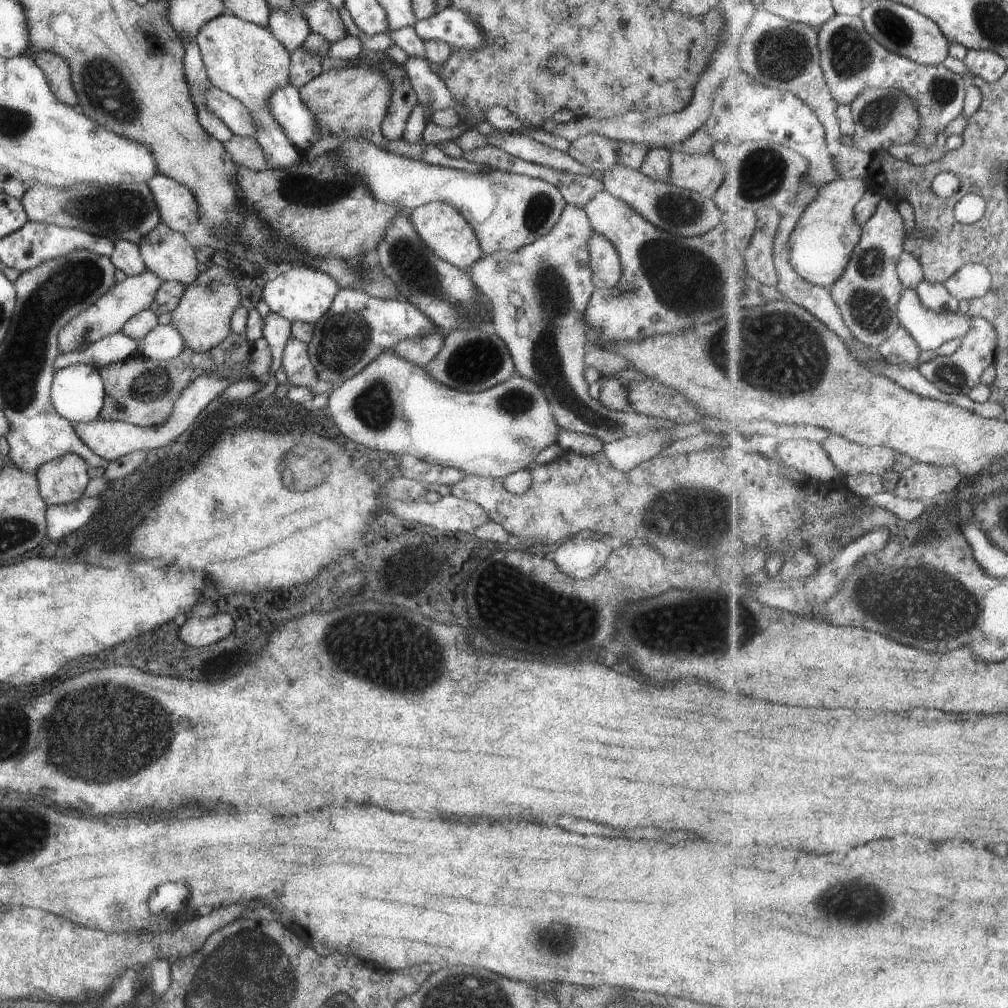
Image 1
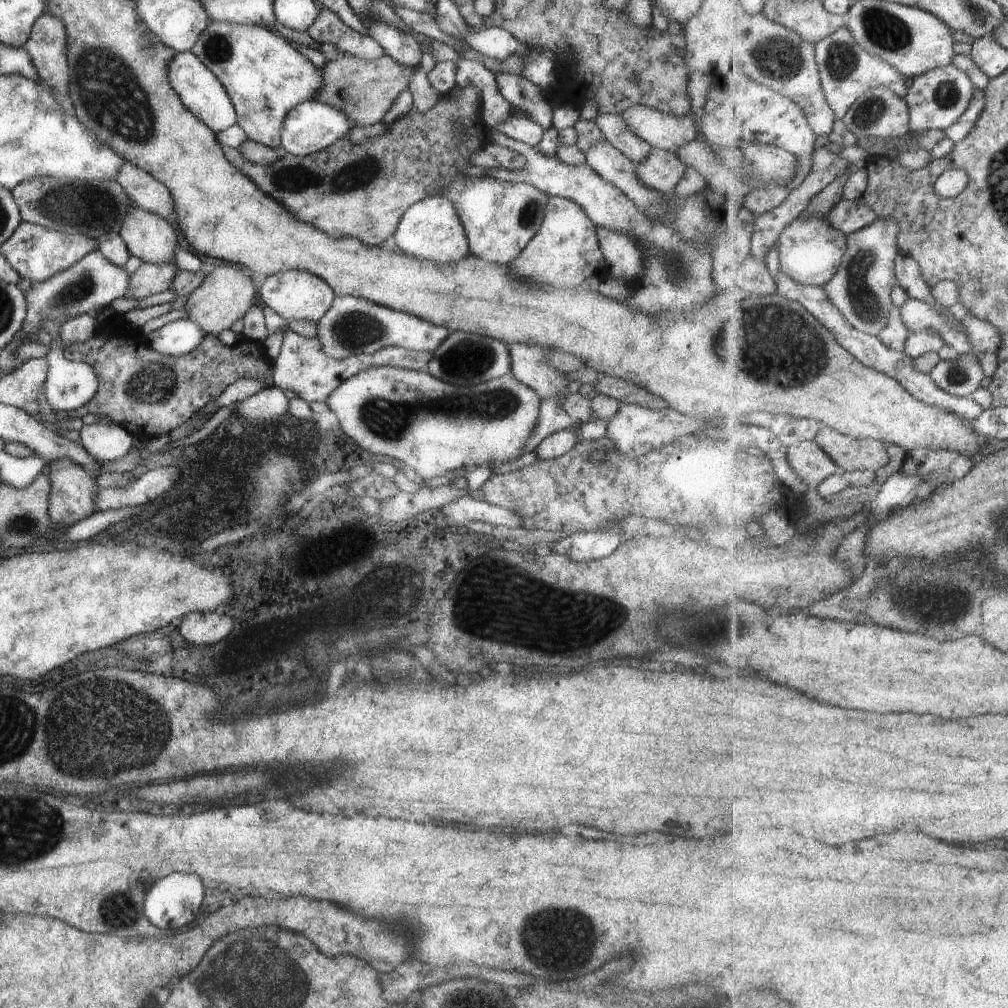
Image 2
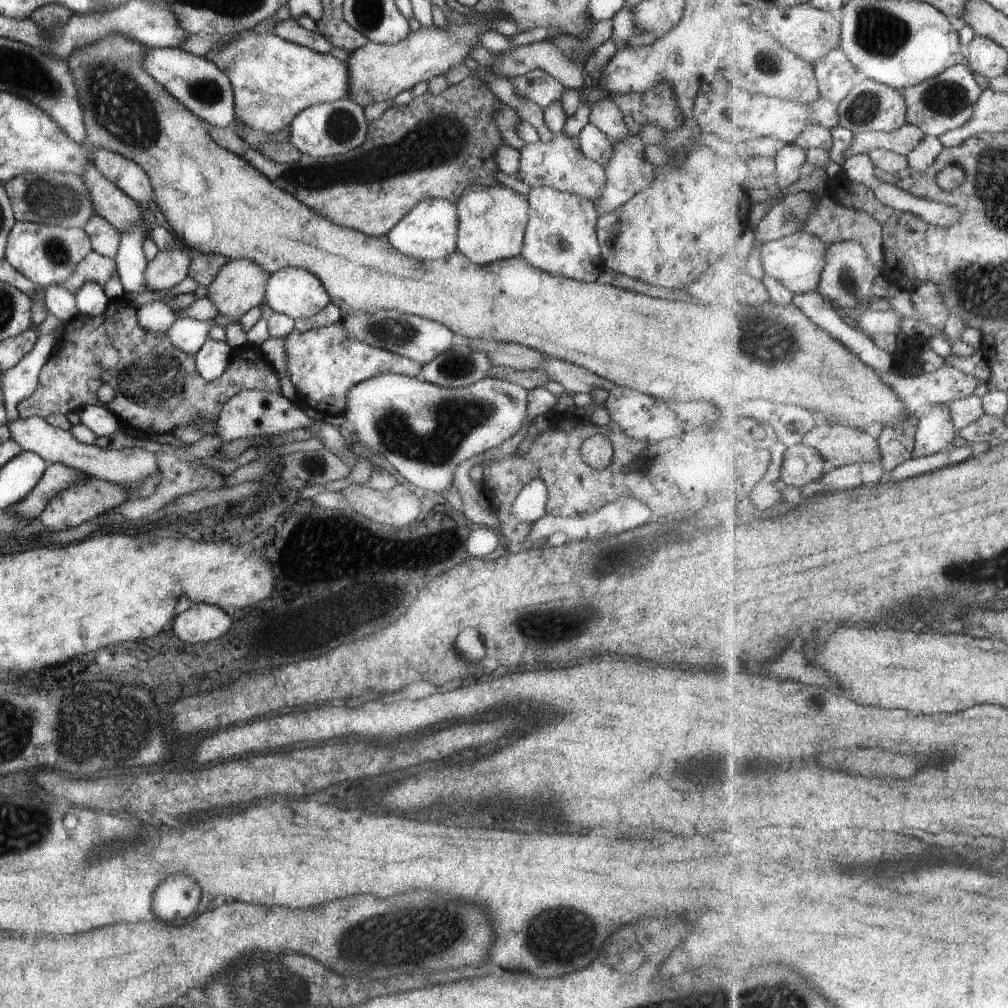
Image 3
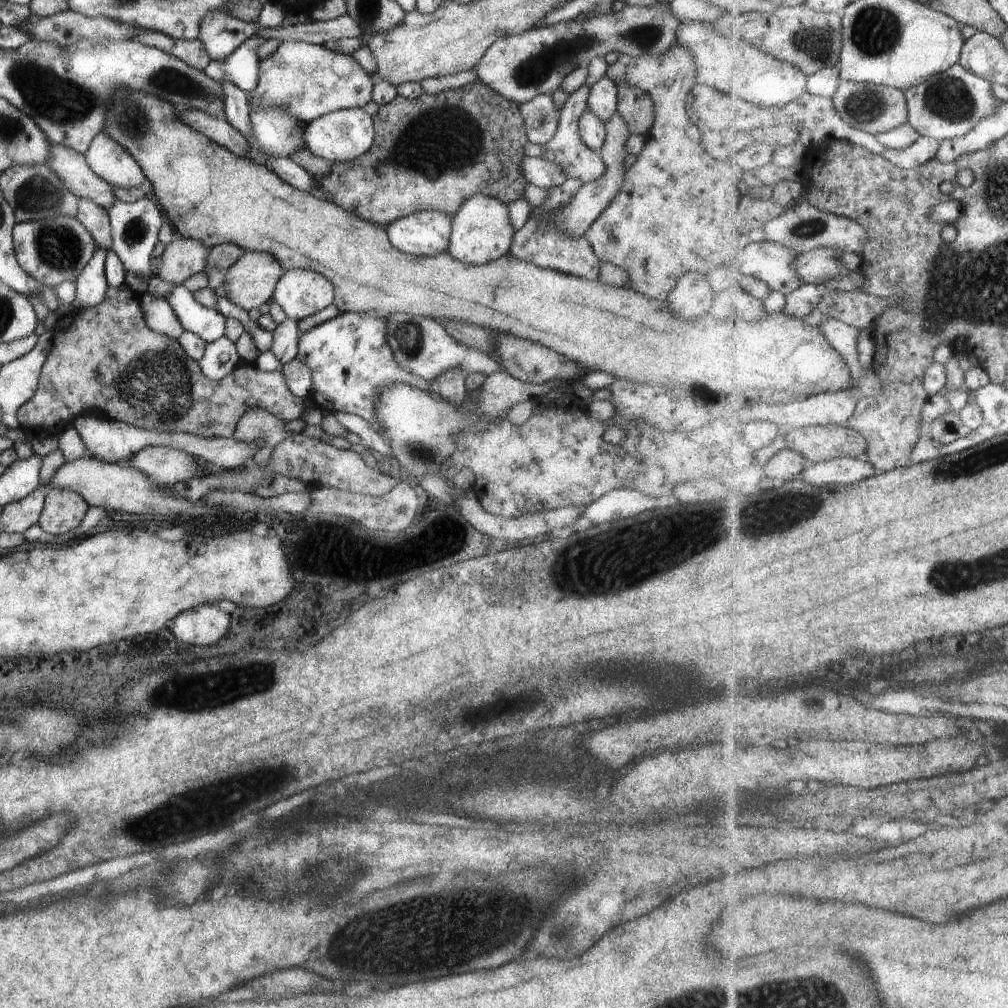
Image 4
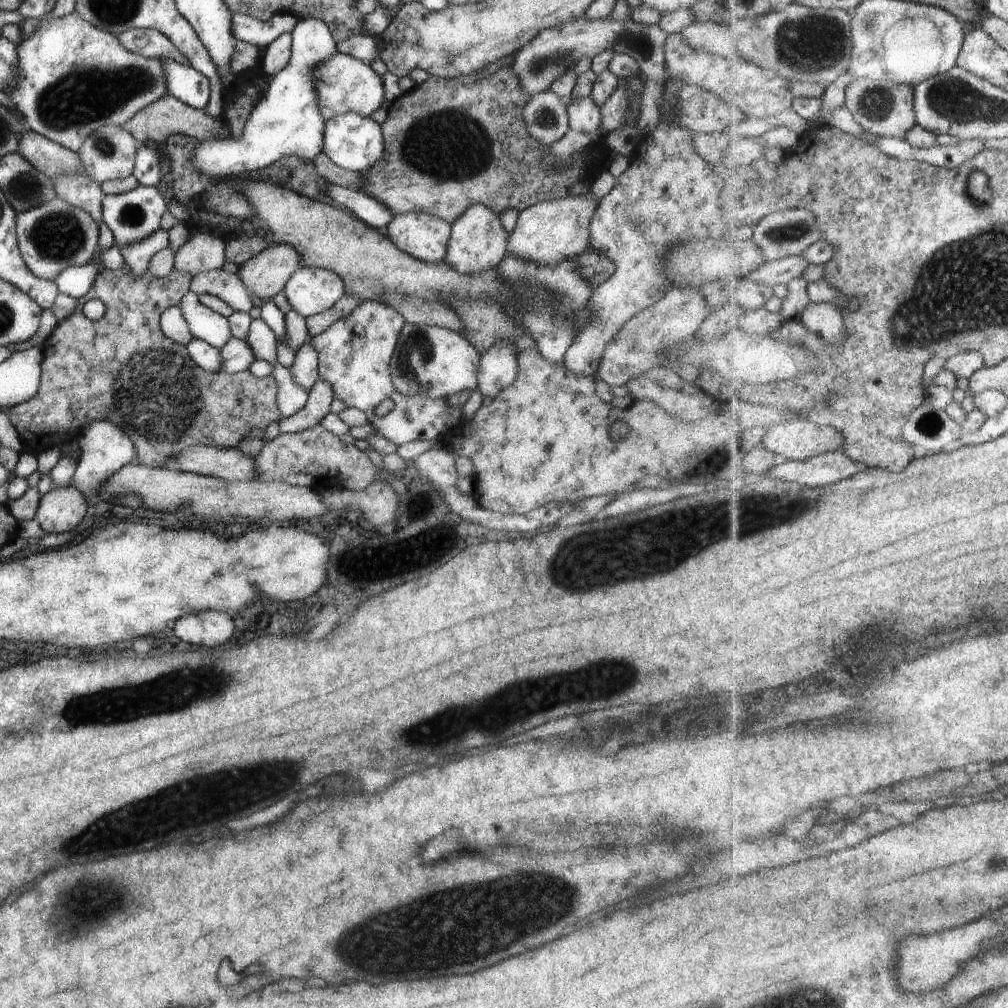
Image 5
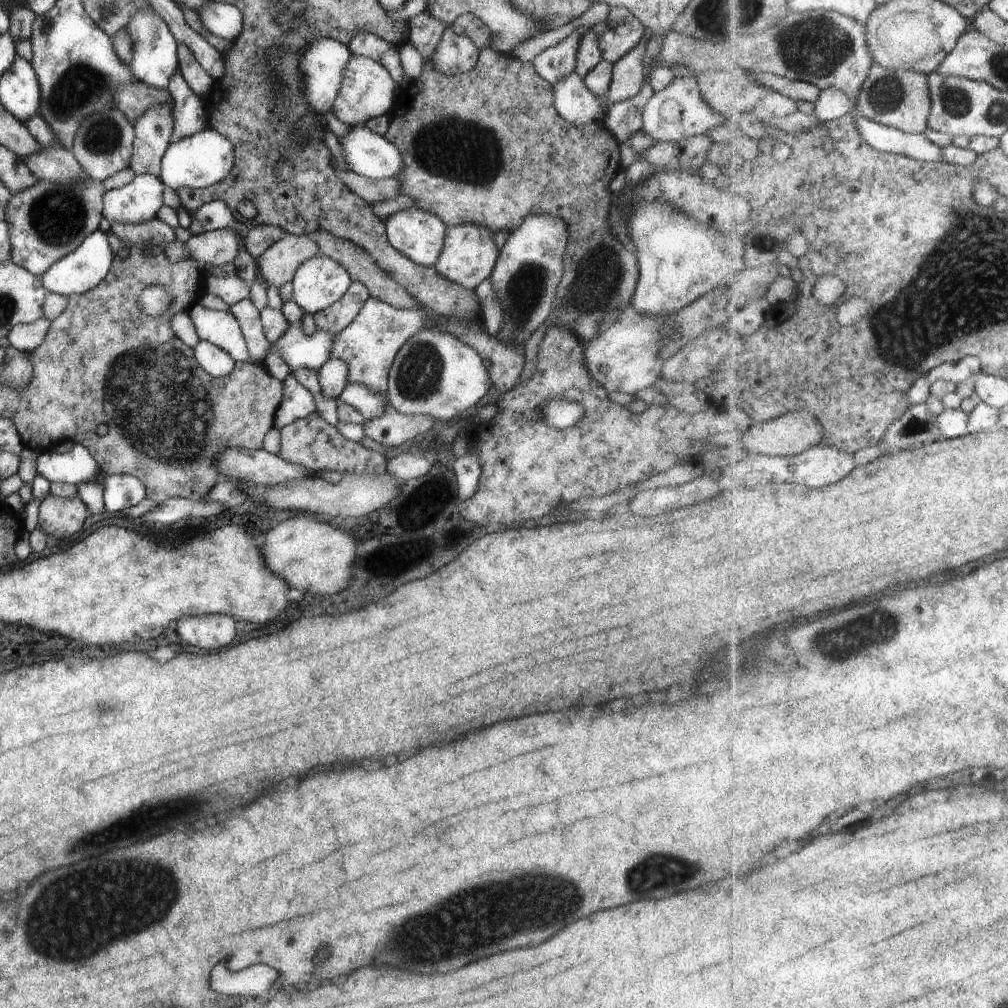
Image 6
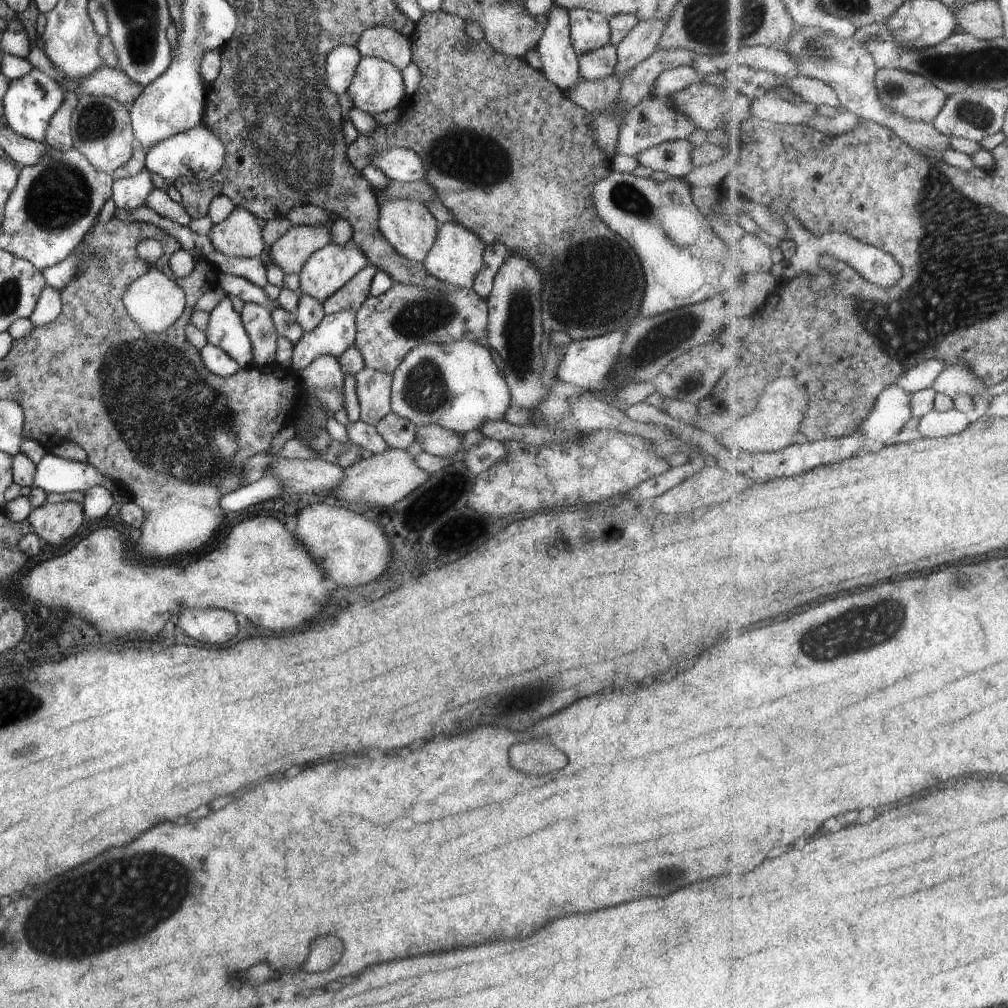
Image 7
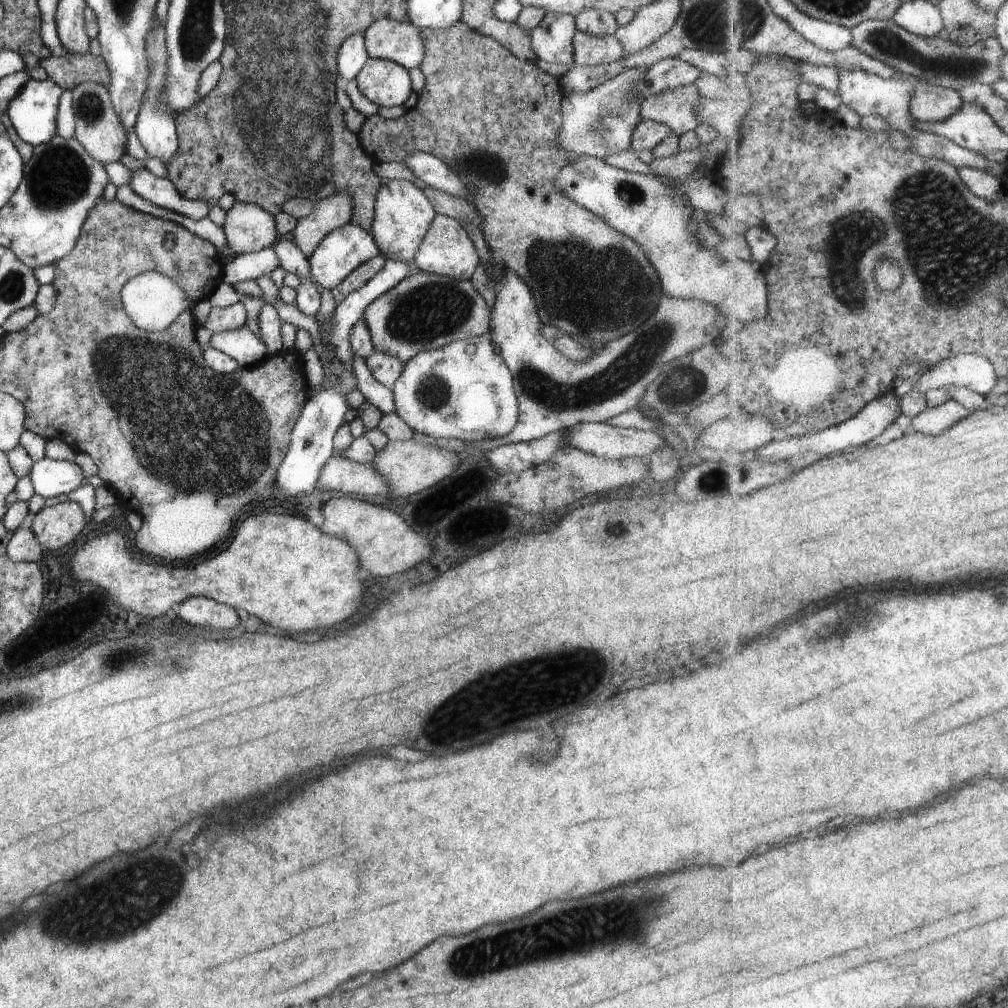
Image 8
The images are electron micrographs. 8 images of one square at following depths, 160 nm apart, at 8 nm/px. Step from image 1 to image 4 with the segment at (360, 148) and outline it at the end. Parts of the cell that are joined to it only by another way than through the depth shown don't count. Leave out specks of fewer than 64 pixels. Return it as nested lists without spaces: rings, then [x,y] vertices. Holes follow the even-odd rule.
[[[483,193],[467,197],[450,217],[450,237],[447,252],[459,262],[482,265],[508,252],[514,228],[508,217],[507,205]]]

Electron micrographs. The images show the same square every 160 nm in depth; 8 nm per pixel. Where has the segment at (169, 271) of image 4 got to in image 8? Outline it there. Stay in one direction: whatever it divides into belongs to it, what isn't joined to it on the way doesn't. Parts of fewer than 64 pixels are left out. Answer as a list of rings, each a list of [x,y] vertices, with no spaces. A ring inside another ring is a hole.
[[[235,201],[226,210],[223,229],[226,246],[235,255],[270,247],[277,240],[273,215],[259,205]]]

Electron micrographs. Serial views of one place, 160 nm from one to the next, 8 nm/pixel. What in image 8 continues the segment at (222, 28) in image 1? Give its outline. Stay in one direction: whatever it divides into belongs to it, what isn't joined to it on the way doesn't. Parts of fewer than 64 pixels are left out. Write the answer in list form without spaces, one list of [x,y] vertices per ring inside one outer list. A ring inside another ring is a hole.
[[[367,57],[355,75],[357,88],[378,107],[396,107],[412,93],[408,70],[385,59]]]

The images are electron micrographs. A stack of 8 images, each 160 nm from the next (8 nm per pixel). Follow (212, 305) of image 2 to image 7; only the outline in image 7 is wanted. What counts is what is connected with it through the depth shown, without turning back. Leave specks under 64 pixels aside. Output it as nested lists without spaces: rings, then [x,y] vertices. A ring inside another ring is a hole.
[[[291,225],[273,244],[268,246],[264,256],[268,257],[269,263],[278,266],[284,275],[298,273],[310,254],[331,242],[329,225]]]

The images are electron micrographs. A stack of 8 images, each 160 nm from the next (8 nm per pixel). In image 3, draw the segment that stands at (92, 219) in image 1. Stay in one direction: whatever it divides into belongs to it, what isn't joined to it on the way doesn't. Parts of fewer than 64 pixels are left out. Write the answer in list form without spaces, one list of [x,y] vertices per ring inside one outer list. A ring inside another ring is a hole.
[[[23,172],[2,183],[15,221],[56,225],[62,228],[82,228],[89,216],[94,215],[87,190],[81,178],[73,174],[48,172]]]

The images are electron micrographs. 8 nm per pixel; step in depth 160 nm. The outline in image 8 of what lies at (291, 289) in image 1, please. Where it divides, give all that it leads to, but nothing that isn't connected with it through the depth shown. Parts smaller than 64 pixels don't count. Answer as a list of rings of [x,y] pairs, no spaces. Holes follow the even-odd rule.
[[[345,223],[343,226],[328,232],[315,246],[311,256],[308,256],[310,280],[324,289],[331,290],[349,272],[355,270],[356,266],[379,253],[371,234],[354,224]]]

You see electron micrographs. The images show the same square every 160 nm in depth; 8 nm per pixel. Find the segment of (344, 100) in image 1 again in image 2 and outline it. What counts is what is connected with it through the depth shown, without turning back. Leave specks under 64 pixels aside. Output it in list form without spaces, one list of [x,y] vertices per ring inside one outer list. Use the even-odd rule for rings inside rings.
[[[387,54],[368,60],[352,55],[337,55],[321,68],[323,84],[313,99],[343,110],[343,114],[347,114],[347,120],[351,120],[351,127],[379,123],[393,104],[393,100],[402,91],[408,90],[409,78],[413,76],[417,67],[407,68]]]

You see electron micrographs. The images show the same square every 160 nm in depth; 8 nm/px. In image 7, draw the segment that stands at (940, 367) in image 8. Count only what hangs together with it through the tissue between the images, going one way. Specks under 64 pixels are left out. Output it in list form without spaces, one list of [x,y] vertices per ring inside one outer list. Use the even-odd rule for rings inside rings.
[[[962,361],[956,364],[955,367],[947,367],[935,381],[932,386],[938,393],[946,394],[952,399],[959,393],[983,394],[987,386],[983,384],[972,368],[965,369],[962,366]]]

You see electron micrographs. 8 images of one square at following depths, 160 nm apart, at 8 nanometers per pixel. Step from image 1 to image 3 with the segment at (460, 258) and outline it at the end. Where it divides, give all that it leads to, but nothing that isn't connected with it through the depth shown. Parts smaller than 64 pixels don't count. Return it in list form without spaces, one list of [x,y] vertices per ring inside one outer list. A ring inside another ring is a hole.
[[[439,198],[415,204],[385,236],[389,245],[404,256],[414,260],[438,260],[455,251],[456,231],[456,204]]]

